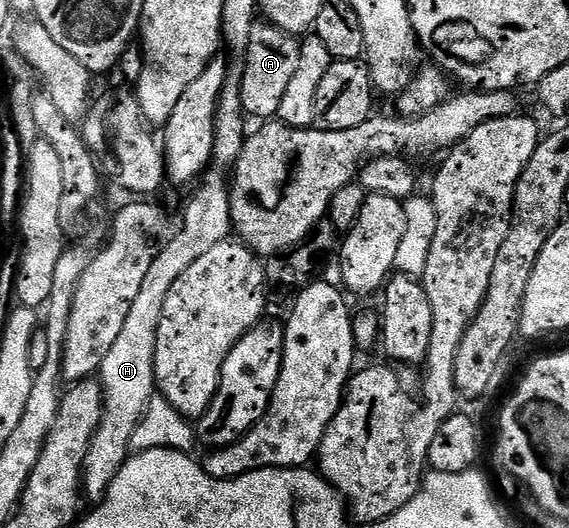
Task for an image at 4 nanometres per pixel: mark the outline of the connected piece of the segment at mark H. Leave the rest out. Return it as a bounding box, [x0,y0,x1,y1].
[83,171,233,502]

